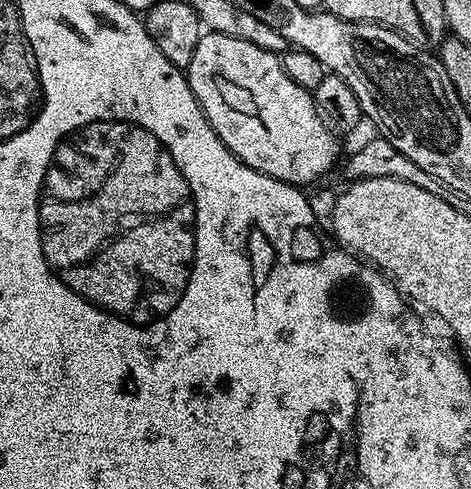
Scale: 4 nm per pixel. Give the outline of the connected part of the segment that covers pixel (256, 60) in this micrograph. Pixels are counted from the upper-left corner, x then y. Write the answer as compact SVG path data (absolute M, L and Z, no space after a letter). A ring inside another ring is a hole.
M208 31L201 34L186 74L194 97L220 140L250 169L283 183L305 185L322 178L335 165L340 147L332 136L333 128L320 116L313 92L286 77L286 69L277 52L258 49L258 45L250 45L250 41L226 37L226 33Z

